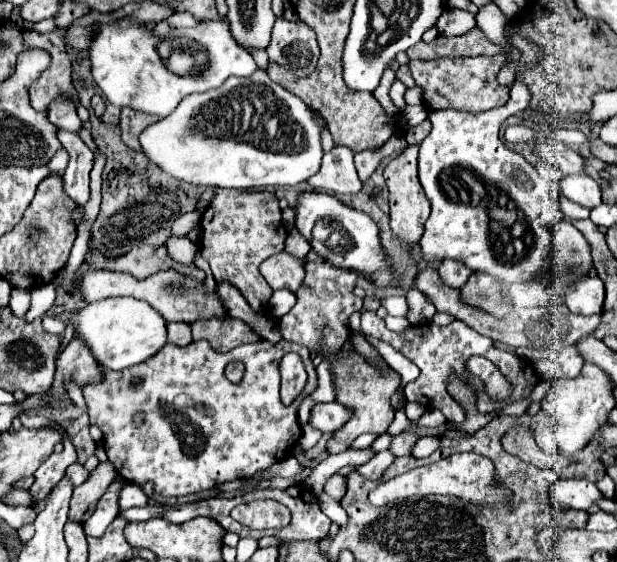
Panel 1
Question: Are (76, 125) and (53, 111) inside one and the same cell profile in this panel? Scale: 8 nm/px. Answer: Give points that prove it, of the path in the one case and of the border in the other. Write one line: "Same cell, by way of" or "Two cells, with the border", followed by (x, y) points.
Same cell, by way of (69, 109)

